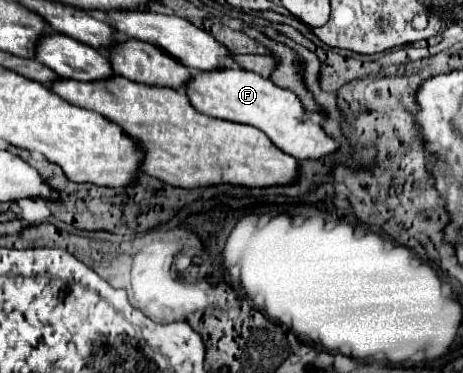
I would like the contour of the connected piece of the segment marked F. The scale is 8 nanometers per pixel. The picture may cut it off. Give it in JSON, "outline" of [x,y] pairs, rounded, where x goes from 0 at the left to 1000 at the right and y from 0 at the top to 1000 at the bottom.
{"outline":[[[477,185],[451,196],[425,196],[404,223],[404,255],[413,282],[438,308],[464,319],[490,319],[503,330],[525,330],[568,351],[607,405],[633,416],[646,432],[689,432],[711,410],[732,405],[732,383],[715,373],[693,335],[667,335],[659,314],[659,287],[646,260],[620,239],[598,233],[590,217],[568,212],[555,196],[529,185]]]}

